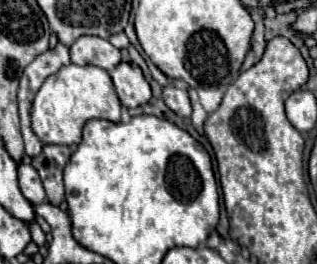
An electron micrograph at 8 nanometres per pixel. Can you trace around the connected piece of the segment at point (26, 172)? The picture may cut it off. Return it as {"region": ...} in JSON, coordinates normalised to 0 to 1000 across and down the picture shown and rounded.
{"region":[[[63,621],[57,629],[57,682],[63,682],[63,720],[88,765],[101,765],[114,780],[114,773],[132,773],[145,758],[145,727],[139,727],[139,705],[126,689],[126,667],[101,629]]]}

